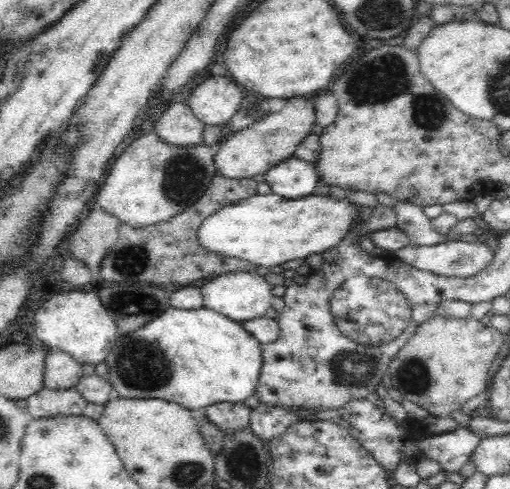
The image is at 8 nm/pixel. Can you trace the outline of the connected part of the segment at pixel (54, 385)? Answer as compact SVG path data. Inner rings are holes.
M48 351L45 355L44 388L50 390L72 389L83 376L82 364L65 351Z

